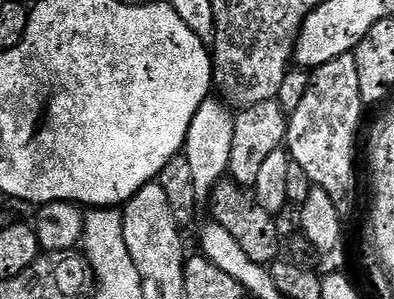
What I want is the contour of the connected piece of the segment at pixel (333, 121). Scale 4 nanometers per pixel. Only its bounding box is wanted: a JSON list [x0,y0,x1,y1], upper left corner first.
[286,55,366,208]

